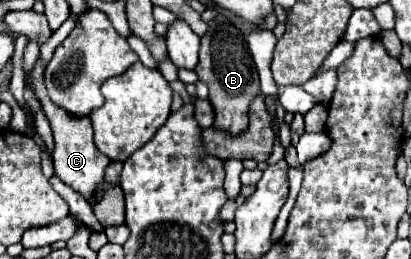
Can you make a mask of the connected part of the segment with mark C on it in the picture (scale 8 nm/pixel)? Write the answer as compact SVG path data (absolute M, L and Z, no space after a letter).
M38 61L34 75L28 79L28 85L32 87L34 95L40 99L40 103L46 111L46 117L52 125L52 131L54 131L54 143L56 143L56 149L52 155L54 171L66 185L74 187L88 203L96 203L98 187L104 181L104 171L110 165L110 159L104 153L98 153L98 149L94 145L94 129L92 129L92 123L88 117L82 117L82 121L74 121L74 117L66 117L66 113L62 113L62 109L58 109L58 105L54 105L50 101L50 97L46 97L46 87L42 85L42 73L44 73L44 67Z

